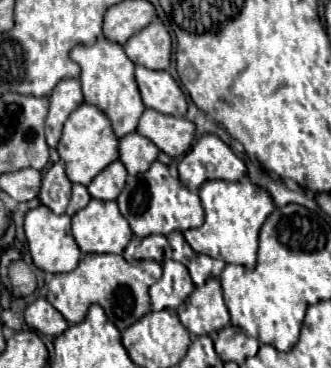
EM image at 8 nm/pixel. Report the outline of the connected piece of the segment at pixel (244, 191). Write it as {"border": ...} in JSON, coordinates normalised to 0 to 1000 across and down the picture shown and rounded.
{"border":[[[631,489],[601,511],[601,533],[619,571],[619,609],[607,620],[559,630],[559,652],[571,658],[571,668],[601,690],[668,701],[692,717],[770,728],[782,625],[801,592],[831,571],[819,533],[782,505],[758,500],[752,489],[740,495]]]}

